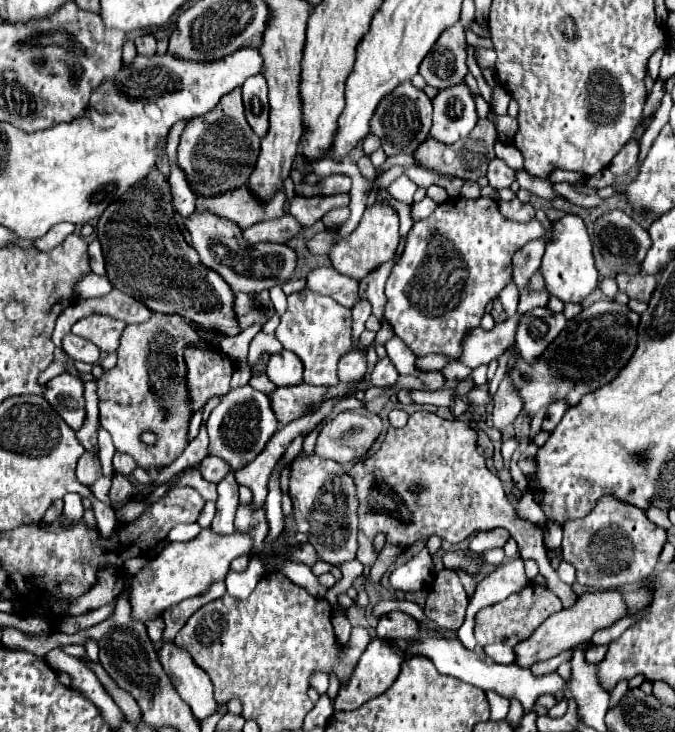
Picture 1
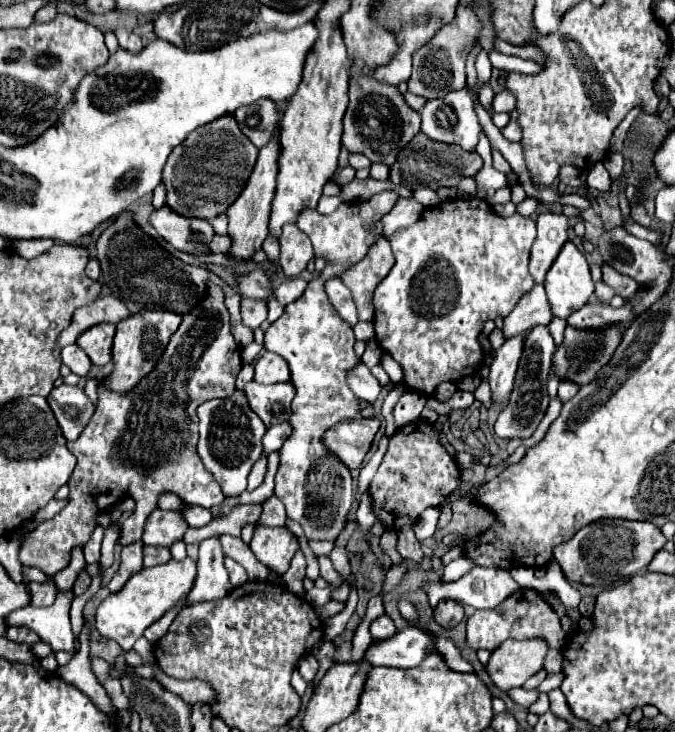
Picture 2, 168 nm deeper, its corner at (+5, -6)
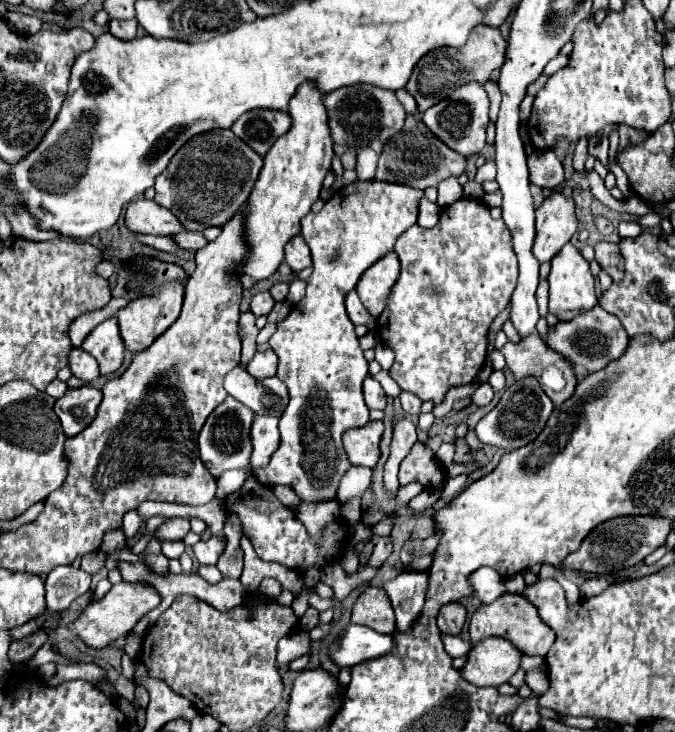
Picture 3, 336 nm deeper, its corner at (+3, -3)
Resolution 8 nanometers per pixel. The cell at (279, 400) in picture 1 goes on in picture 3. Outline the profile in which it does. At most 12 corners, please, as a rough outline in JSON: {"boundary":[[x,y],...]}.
{"boundary":[[238,366],[224,388],[260,416],[280,418],[288,388]]}

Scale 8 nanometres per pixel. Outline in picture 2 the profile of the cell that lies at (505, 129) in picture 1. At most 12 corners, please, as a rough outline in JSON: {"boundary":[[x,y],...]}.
{"boundary":[[514,119],[502,129],[508,141],[520,141],[522,129]]}

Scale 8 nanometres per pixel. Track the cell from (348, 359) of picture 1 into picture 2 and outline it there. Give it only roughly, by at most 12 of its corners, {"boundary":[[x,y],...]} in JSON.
{"boundary":[[364,363],[348,373],[356,397],[374,405],[382,387]]}

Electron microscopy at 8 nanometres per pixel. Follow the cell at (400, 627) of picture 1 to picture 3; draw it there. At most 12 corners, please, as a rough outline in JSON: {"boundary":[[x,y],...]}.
{"boundary":[[366,588],[352,608],[352,622],[382,634],[396,632],[388,594]]}

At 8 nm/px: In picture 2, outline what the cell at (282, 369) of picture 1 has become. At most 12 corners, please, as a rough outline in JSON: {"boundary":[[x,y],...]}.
{"boundary":[[264,351],[254,369],[256,383],[270,385],[290,379],[286,361]]}

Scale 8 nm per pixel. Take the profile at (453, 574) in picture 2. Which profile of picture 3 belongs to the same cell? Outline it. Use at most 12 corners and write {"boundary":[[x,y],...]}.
{"boundary":[[402,572],[382,588],[398,632],[422,614],[428,572]]}

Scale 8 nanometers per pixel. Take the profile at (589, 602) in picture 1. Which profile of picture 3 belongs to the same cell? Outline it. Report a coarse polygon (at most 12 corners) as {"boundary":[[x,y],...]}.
{"boundary":[[504,638],[472,646],[462,674],[476,686],[508,682],[524,652]]}

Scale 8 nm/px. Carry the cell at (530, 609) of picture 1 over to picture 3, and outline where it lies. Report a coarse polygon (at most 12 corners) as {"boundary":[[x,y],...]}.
{"boundary":[[502,594],[470,618],[470,640],[500,636],[546,656],[556,632],[522,594]]}

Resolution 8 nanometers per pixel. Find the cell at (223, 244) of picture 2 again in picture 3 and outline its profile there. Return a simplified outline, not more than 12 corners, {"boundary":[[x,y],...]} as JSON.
{"boundary":[[180,232],[172,238],[180,248],[194,250],[204,248],[208,240],[202,232]]}

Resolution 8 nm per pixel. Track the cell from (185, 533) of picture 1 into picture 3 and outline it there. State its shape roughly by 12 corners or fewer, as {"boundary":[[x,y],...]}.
{"boundary":[[162,542],[166,558],[180,558],[186,550],[184,542]]}

